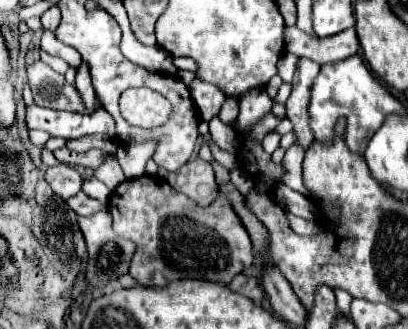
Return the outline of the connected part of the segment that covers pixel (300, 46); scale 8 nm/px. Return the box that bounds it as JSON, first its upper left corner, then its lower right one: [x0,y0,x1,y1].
[284,27,360,65]

